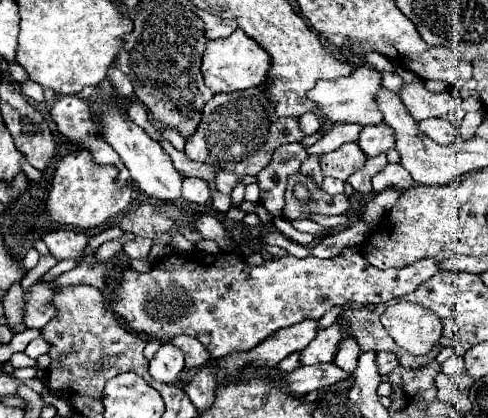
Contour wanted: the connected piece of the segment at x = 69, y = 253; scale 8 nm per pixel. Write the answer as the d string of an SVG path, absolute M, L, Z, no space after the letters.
M56 229L44 235L44 243L48 245L50 253L62 261L62 259L78 259L88 243L88 237L76 231Z

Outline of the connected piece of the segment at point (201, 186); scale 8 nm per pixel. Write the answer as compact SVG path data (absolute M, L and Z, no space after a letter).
M188 177L182 183L182 199L188 203L196 203L196 205L204 205L210 199L210 191L206 181L196 179L196 177Z

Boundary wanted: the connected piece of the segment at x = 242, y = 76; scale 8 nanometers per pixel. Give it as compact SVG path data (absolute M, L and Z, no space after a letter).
M236 29L226 39L216 39L206 43L200 71L204 73L206 87L212 89L214 95L218 95L218 93L244 91L244 89L262 85L266 81L268 65L270 61L268 61L268 55L264 55L264 49L260 49L260 45L256 45L256 41L252 41L242 29Z

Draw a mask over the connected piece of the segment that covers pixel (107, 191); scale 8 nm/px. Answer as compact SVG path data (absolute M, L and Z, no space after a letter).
M80 149L64 157L56 167L46 201L50 219L78 229L92 229L108 221L112 215L122 213L140 193L128 185L126 187L118 185L116 177L118 177L118 167L96 163L92 153L88 153L88 149Z

